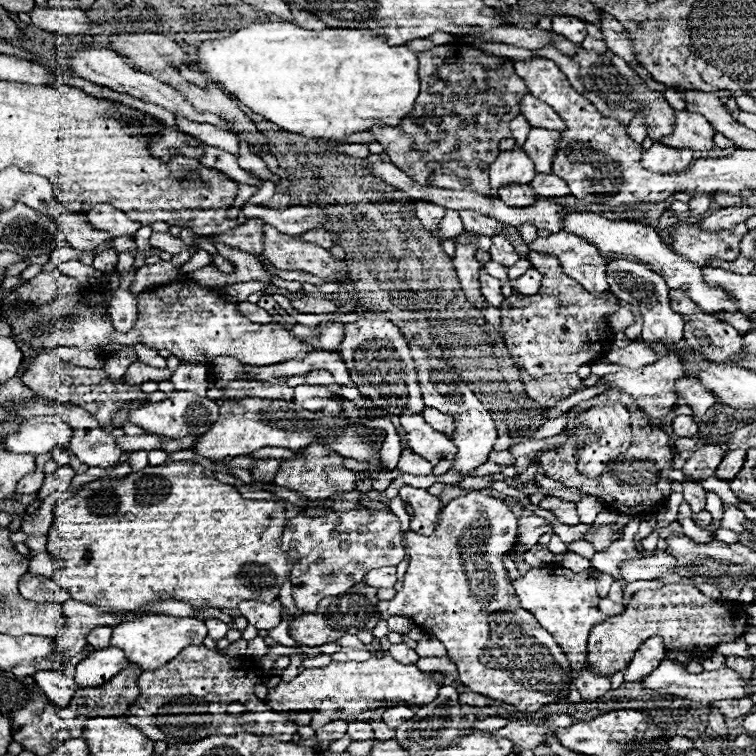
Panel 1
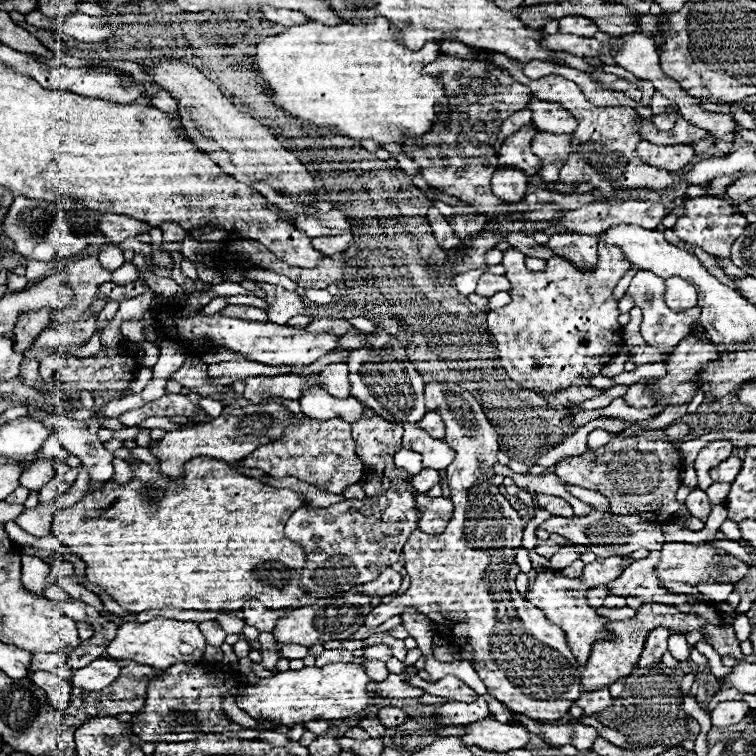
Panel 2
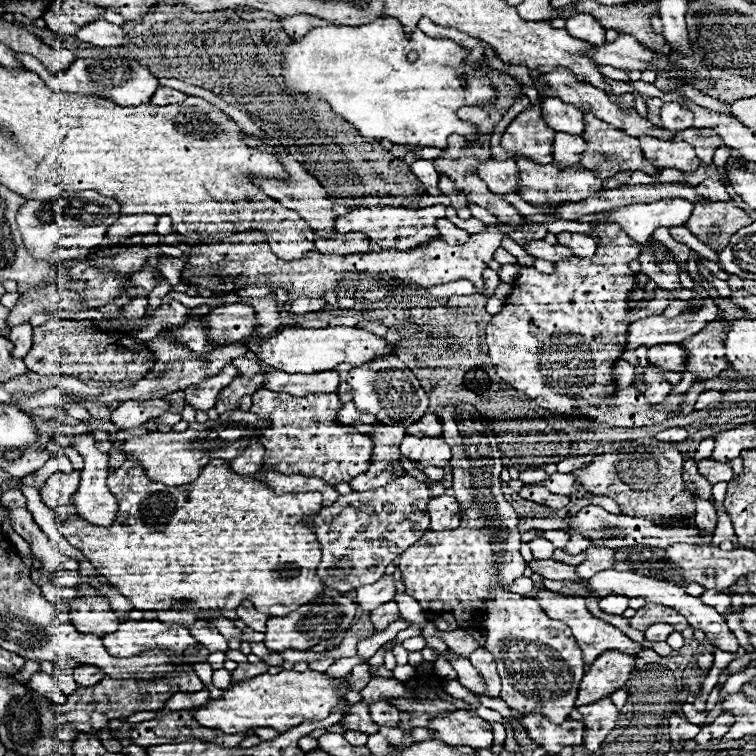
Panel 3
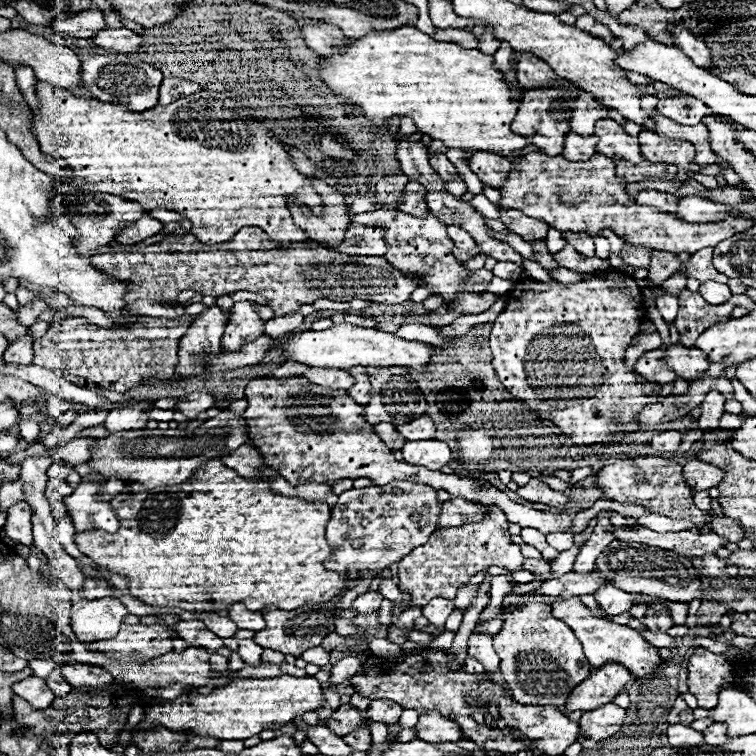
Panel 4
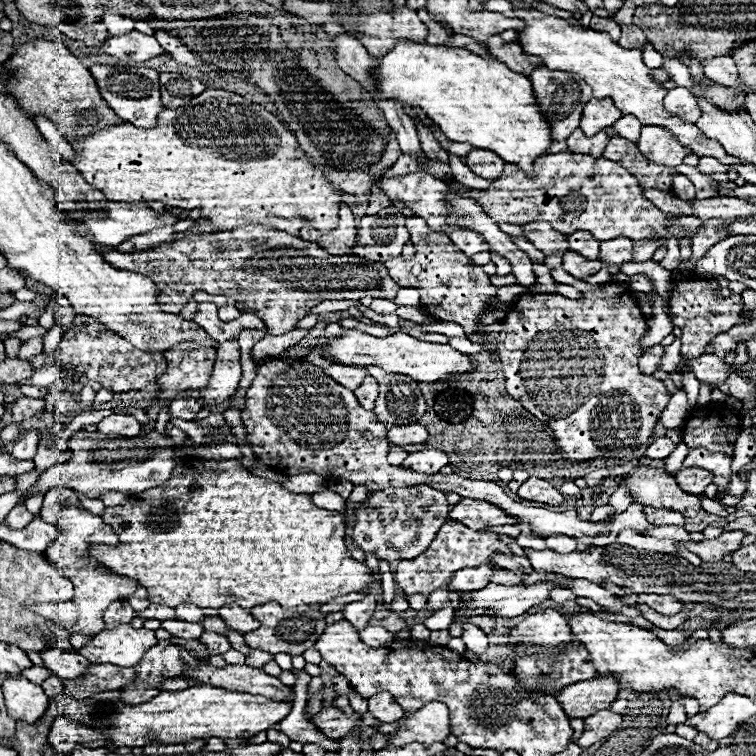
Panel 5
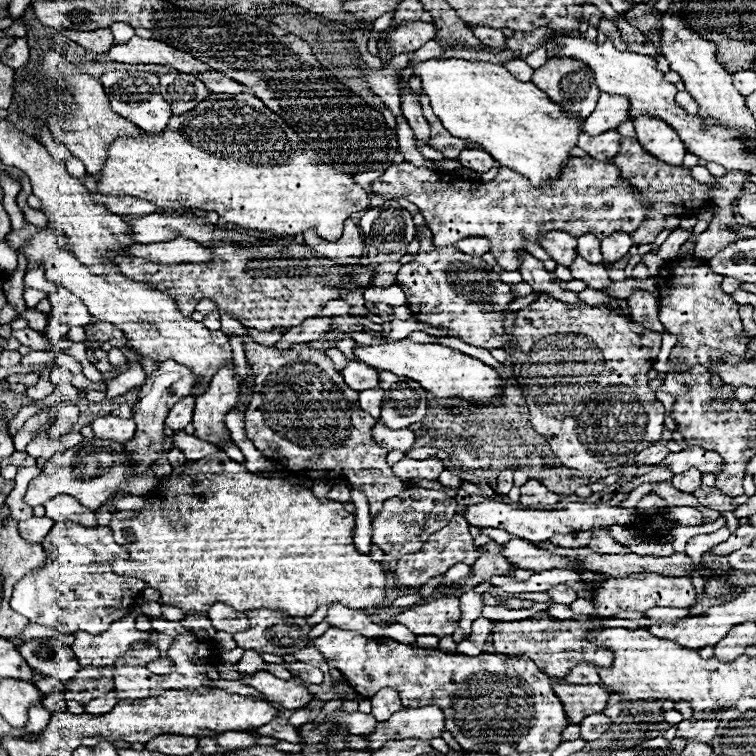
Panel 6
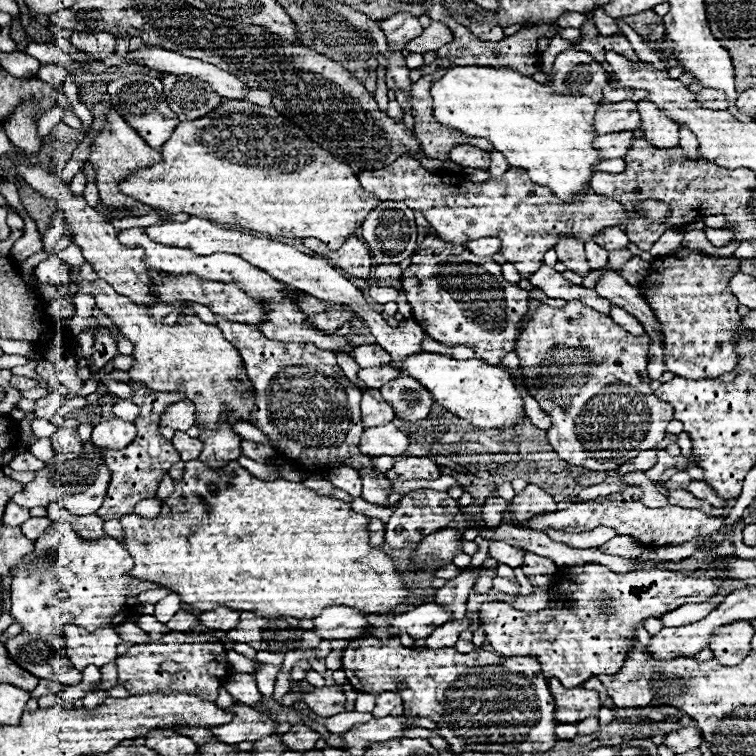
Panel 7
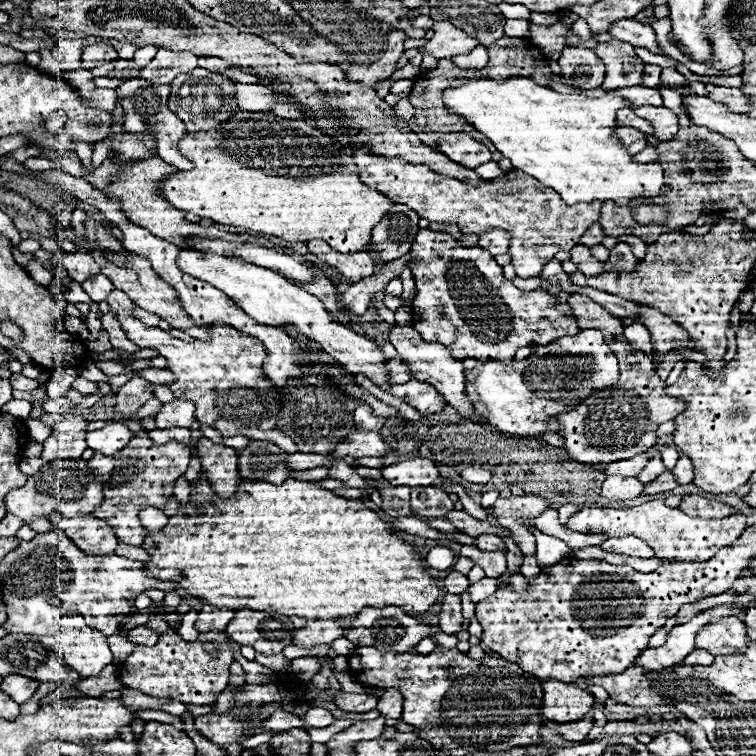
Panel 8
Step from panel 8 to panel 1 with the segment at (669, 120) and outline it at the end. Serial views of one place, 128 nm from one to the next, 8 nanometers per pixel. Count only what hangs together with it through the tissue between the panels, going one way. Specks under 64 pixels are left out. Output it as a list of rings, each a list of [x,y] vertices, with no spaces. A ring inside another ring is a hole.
[[[652,144],[652,148],[642,152],[642,166],[654,172],[682,172],[690,168],[692,160],[692,150],[670,148],[664,144]]]

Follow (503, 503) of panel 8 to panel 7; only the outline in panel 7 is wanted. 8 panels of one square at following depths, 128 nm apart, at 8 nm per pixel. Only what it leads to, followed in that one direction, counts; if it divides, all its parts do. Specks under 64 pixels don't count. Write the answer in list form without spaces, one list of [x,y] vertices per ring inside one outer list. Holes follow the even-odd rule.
[[[528,484],[512,502],[506,506],[516,520],[532,520],[532,516],[542,516],[544,512],[554,512],[556,502],[550,494],[546,494],[536,484]]]

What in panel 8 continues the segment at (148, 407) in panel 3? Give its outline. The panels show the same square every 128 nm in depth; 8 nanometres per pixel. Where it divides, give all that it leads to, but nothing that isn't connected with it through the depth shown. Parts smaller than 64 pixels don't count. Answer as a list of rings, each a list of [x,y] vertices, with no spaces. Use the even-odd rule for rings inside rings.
[[[114,422],[114,424],[108,424],[106,428],[102,430],[96,430],[96,432],[88,432],[86,434],[86,444],[94,450],[94,452],[100,452],[104,456],[112,456],[116,454],[120,448],[126,448],[126,444],[132,440],[132,432],[120,424],[120,422]]]

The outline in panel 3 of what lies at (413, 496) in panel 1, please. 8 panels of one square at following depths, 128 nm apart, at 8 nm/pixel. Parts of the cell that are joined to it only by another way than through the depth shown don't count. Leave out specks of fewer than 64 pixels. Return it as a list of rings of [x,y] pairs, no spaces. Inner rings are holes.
[[[438,496],[432,498],[428,504],[430,510],[430,530],[452,530],[460,526],[460,516],[462,516],[462,508],[460,504],[456,504],[454,496]]]

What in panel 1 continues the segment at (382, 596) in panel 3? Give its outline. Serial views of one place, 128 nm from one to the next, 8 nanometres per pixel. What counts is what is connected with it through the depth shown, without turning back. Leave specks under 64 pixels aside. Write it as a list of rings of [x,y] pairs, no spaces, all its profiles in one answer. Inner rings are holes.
[[[384,566],[368,572],[364,576],[364,582],[372,588],[394,588],[396,584],[396,568],[394,566]]]

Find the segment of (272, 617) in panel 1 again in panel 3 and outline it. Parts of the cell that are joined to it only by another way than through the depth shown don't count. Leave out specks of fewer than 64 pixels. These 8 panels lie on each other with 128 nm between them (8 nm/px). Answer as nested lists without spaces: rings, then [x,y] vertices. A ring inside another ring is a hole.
[[[244,602],[240,608],[236,608],[236,614],[238,614],[238,620],[242,620],[254,632],[266,632],[266,620],[270,616],[258,612],[250,602]]]

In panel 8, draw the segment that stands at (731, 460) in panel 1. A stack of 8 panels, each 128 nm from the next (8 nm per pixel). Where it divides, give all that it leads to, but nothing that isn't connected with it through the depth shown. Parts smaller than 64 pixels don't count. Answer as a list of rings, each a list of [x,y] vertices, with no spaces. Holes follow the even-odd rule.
[[[666,470],[666,472],[662,472],[654,482],[646,484],[646,486],[644,486],[644,490],[642,490],[642,494],[644,494],[644,496],[646,496],[646,494],[660,494],[660,492],[674,490],[676,486],[678,486],[678,482],[674,480],[672,472],[670,472],[670,470]]]

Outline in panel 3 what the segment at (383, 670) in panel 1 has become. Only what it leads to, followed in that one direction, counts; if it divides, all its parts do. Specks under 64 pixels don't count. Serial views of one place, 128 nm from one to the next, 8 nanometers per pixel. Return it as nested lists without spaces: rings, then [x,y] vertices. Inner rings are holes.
[[[282,670],[280,674],[260,674],[250,680],[230,686],[222,698],[208,700],[204,706],[192,710],[198,724],[206,728],[216,728],[226,734],[242,734],[248,728],[274,728],[286,732],[292,726],[302,724],[304,720],[322,720],[334,706],[344,700],[336,694],[336,688],[342,684],[342,678],[328,678],[320,672],[294,672]]]

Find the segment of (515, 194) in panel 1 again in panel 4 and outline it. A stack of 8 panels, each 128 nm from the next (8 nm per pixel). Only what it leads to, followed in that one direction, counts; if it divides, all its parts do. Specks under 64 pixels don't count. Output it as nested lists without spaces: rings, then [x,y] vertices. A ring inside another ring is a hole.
[[[472,152],[470,156],[472,172],[492,188],[500,188],[510,172],[510,160],[496,156],[494,152]]]

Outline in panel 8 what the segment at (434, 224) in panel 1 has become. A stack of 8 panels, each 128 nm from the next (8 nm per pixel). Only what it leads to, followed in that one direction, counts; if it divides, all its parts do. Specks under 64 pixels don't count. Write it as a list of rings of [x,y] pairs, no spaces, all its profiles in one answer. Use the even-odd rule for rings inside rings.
[[[498,228],[498,230],[488,230],[488,232],[484,232],[482,236],[480,236],[480,240],[478,240],[478,246],[480,248],[484,248],[484,250],[488,250],[490,254],[506,254],[508,252],[508,248],[510,248],[510,236],[508,236],[508,232],[504,232],[502,228]]]

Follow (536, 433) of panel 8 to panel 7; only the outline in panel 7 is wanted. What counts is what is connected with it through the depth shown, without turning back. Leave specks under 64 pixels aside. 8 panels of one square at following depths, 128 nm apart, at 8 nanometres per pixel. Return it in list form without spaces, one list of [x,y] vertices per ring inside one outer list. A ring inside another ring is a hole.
[[[416,354],[410,356],[400,368],[418,382],[422,382],[436,402],[458,418],[468,420],[476,428],[514,428],[526,416],[524,400],[508,370],[490,366],[484,360],[454,360],[440,354]]]

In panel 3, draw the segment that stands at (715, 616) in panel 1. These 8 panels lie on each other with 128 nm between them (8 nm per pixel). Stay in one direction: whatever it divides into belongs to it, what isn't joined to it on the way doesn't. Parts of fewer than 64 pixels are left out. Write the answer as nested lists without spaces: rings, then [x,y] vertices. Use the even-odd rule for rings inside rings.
[[[646,604],[636,612],[634,618],[630,618],[630,626],[638,628],[638,630],[646,630],[648,626],[652,626],[656,622],[672,624],[676,632],[682,632],[688,626],[684,616],[680,616],[674,608],[668,608],[662,604]],[[608,650],[602,656],[598,656],[582,678],[576,696],[576,706],[588,702],[592,704],[592,700],[602,700],[604,696],[610,696],[616,690],[620,690],[630,678],[634,664],[636,664],[636,656],[628,656],[616,650]]]

